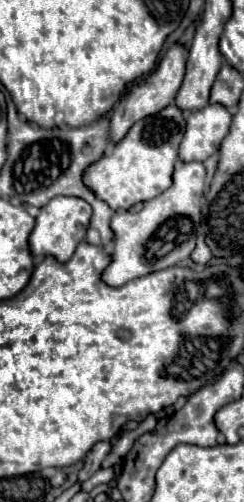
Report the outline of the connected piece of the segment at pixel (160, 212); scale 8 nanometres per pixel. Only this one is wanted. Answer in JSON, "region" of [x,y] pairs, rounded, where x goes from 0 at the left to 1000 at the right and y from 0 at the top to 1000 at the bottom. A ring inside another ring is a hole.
{"region":[[[725,325],[717,345],[709,345],[709,369],[668,380],[660,388],[627,392],[619,400],[586,404],[586,416],[561,424],[537,420],[480,420],[455,436],[455,460],[463,460],[463,504],[455,504],[455,520],[439,528],[439,536],[422,540],[422,560],[447,572],[504,572],[520,560],[545,560],[561,552],[586,552],[602,544],[627,540],[660,540],[684,532],[717,532],[734,528],[750,516],[766,516],[783,508],[783,500],[799,496],[799,480],[807,480],[807,456],[824,444],[824,428],[816,428],[816,412],[824,412],[824,388],[832,388],[832,373],[840,373],[840,333],[832,325]]]}

